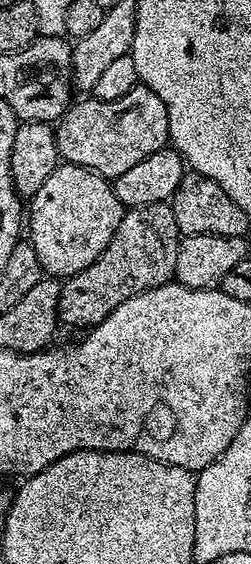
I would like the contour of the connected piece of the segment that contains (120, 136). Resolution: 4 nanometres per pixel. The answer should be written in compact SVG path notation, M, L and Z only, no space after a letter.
M137 86L117 98L113 102L101 102L94 98L83 98L83 101L72 103L71 107L59 117L54 125L57 138L57 150L60 161L88 168L99 176L114 178L125 174L125 170L133 170L137 162L145 162L149 154L168 147L169 144L169 114L165 110L165 102L157 98L153 90Z

